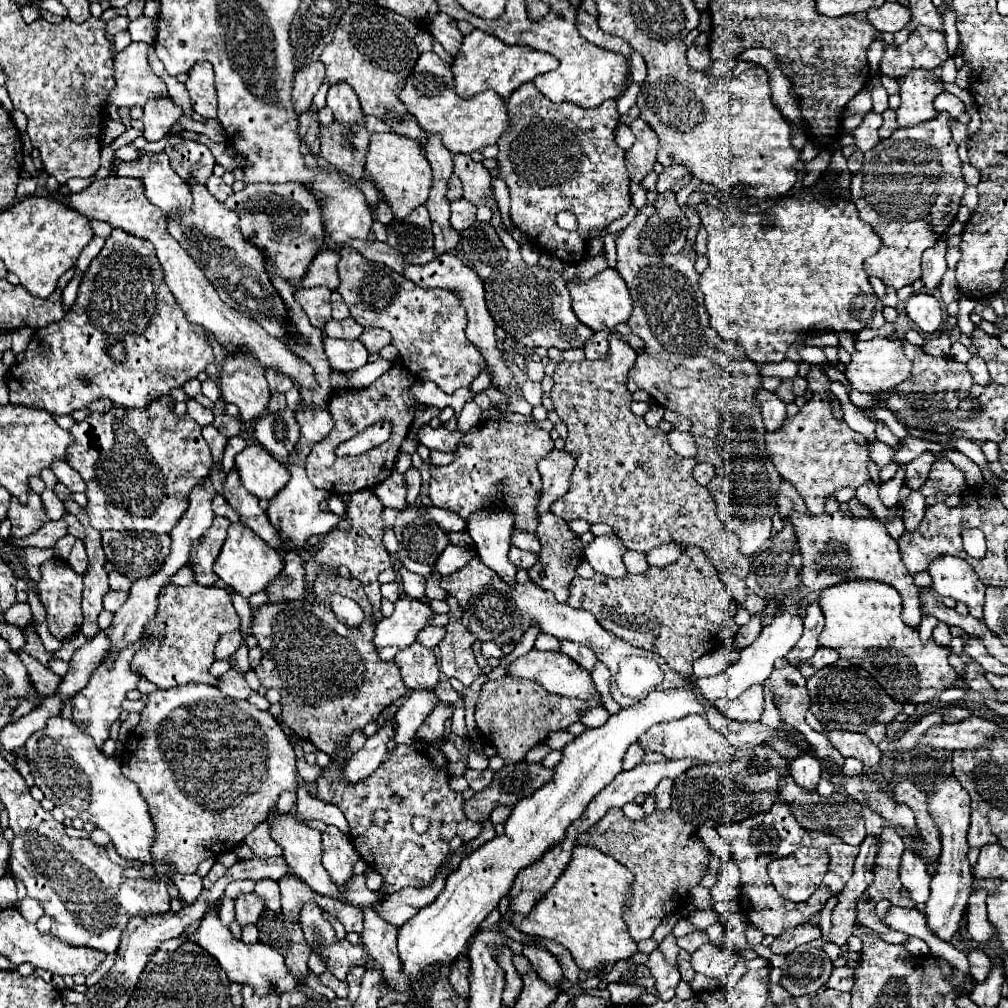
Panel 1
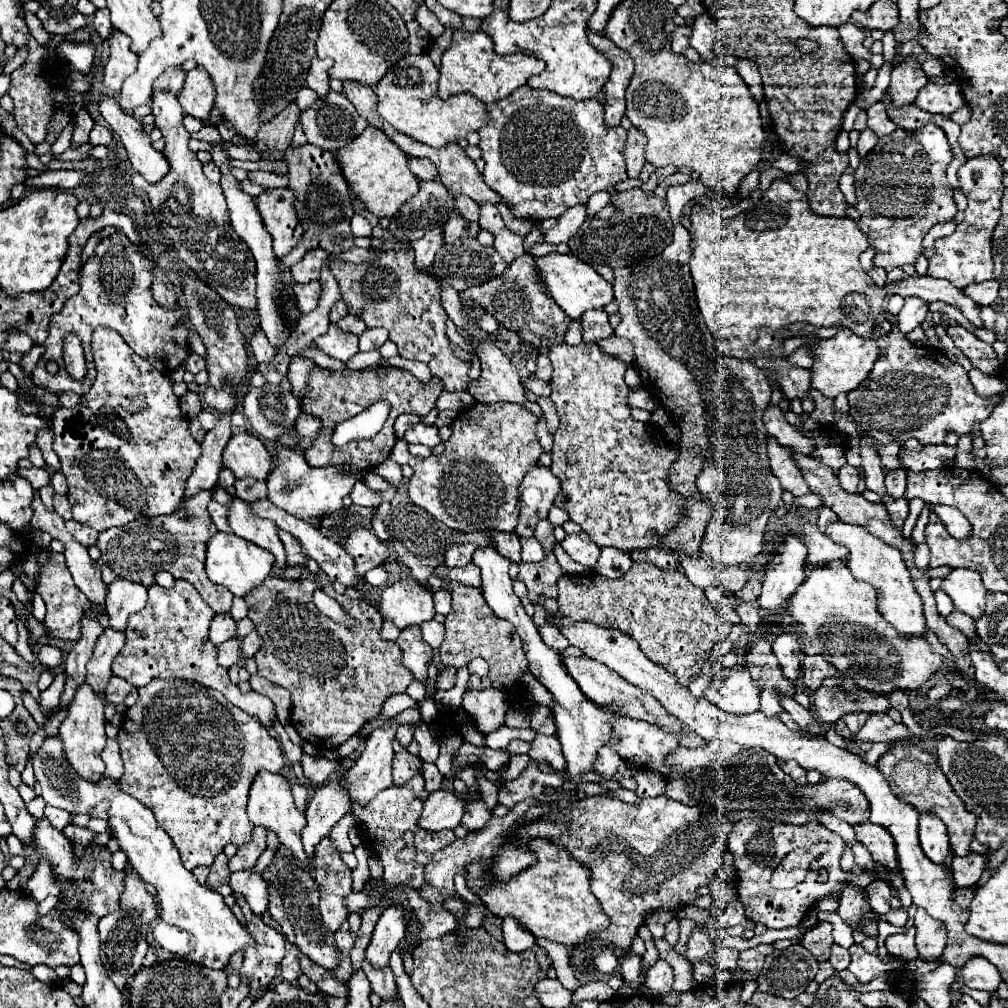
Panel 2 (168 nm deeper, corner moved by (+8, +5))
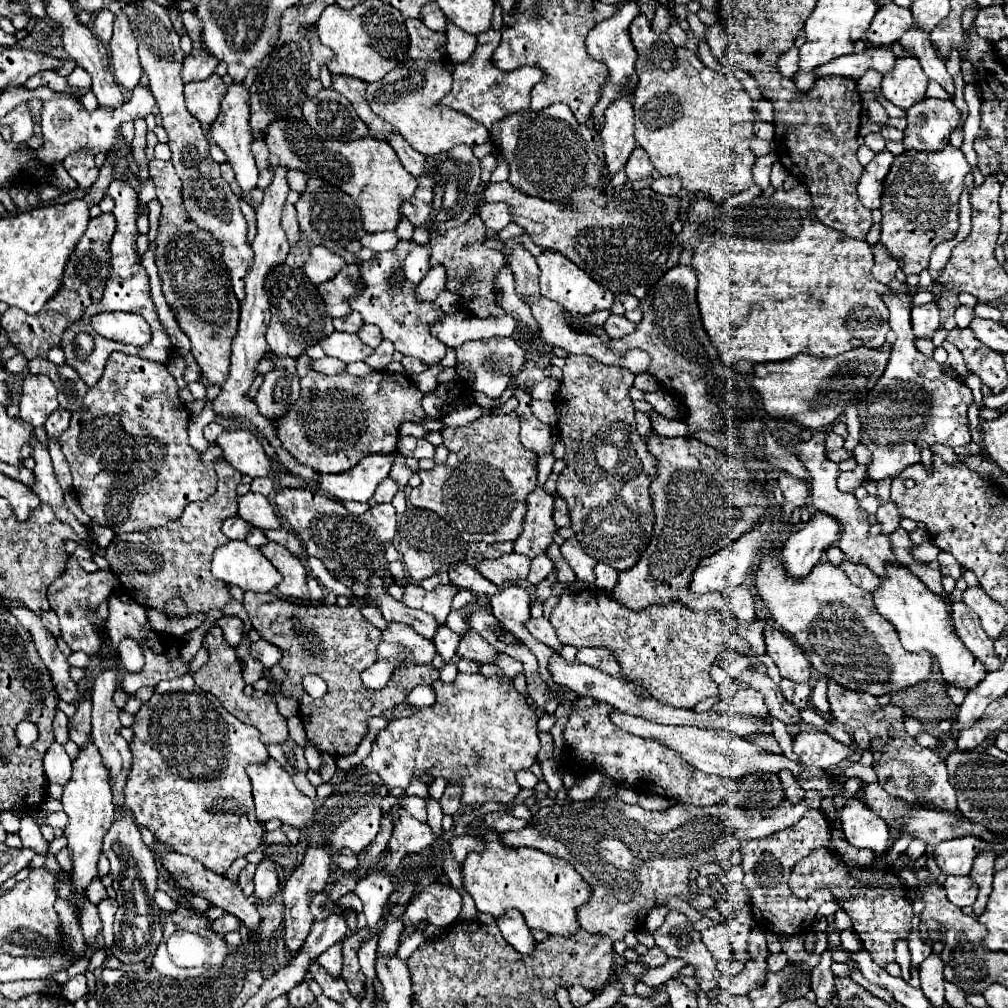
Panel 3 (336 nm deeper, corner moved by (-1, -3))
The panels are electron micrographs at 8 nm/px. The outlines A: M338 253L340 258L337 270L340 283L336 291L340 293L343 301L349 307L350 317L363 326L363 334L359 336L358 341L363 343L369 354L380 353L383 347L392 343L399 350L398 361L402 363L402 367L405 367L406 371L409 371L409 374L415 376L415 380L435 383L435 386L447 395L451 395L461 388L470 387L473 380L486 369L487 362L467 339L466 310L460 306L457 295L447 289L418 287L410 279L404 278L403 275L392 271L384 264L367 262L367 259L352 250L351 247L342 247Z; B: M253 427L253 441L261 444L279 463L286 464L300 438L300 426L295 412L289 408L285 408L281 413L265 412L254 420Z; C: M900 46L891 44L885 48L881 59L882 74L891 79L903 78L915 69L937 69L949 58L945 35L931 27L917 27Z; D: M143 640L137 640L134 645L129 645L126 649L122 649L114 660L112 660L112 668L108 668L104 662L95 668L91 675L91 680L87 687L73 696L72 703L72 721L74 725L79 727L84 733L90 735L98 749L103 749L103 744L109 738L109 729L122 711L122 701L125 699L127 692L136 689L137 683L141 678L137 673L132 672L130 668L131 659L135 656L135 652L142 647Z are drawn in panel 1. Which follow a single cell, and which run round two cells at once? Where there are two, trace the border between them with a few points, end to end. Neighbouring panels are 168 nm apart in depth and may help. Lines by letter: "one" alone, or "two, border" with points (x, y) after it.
A: two, border (364, 328), (368, 326), (384, 328), (391, 335), (392, 342)
B: one
C: one
D: one

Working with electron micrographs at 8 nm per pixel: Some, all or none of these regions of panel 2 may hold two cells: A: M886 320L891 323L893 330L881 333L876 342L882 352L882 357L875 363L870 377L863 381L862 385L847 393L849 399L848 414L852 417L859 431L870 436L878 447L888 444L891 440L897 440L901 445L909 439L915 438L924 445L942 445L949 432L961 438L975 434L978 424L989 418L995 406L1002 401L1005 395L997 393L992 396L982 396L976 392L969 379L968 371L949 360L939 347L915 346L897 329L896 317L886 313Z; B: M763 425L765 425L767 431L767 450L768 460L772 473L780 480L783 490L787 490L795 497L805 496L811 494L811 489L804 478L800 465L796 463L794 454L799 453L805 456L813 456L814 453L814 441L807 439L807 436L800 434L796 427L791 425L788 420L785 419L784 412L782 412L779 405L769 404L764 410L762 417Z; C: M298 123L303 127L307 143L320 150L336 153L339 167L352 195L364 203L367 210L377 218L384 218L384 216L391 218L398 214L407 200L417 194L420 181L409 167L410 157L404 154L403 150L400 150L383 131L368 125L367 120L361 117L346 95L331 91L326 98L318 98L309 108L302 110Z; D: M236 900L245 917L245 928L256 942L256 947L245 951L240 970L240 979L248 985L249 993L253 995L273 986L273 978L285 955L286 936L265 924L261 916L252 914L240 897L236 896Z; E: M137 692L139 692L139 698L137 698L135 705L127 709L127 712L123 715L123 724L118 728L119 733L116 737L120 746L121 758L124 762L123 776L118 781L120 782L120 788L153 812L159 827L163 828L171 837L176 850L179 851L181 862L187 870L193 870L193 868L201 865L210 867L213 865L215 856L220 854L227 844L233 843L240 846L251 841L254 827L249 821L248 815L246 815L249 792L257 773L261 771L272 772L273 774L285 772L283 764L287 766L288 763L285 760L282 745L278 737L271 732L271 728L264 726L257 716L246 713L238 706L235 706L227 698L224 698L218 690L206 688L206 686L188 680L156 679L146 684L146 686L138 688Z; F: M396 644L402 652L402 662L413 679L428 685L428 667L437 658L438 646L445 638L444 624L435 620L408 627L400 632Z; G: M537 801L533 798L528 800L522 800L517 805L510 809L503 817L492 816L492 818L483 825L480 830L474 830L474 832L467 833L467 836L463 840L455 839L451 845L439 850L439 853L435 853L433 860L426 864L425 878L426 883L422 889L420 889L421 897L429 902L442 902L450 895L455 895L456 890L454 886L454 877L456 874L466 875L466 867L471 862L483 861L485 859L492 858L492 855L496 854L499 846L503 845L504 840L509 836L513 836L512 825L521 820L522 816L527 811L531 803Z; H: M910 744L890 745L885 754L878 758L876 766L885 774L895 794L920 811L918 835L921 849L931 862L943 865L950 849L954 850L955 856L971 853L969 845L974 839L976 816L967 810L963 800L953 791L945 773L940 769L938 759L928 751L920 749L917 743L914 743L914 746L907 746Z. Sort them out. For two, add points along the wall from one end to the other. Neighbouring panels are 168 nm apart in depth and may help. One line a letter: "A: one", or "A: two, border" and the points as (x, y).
A: one
B: two, border (768, 437), (774, 437), (781, 444), (792, 447), (795, 453)
C: two, border (368, 125), (352, 139), (336, 153)
D: one
E: one
F: two, border (420, 625), (419, 629), (423, 640), (436, 650)
G: one
H: two, border (920, 811), (931, 810), (943, 823), (947, 830), (949, 846), (951, 848)

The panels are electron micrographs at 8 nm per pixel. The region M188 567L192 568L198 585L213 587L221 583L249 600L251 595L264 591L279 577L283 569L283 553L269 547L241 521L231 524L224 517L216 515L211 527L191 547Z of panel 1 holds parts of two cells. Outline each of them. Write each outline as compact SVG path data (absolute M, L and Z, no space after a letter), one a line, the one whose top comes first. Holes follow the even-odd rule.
M216 515L211 527L191 547L188 567L192 568L195 581L202 587L213 587L220 584L219 576L213 572L213 564L225 542L231 522Z
M241 521L228 527L225 542L213 564L213 572L219 576L221 585L236 591L247 600L251 595L264 591L268 584L279 577L282 569L283 553L269 547L259 535L255 535L251 529L243 526Z

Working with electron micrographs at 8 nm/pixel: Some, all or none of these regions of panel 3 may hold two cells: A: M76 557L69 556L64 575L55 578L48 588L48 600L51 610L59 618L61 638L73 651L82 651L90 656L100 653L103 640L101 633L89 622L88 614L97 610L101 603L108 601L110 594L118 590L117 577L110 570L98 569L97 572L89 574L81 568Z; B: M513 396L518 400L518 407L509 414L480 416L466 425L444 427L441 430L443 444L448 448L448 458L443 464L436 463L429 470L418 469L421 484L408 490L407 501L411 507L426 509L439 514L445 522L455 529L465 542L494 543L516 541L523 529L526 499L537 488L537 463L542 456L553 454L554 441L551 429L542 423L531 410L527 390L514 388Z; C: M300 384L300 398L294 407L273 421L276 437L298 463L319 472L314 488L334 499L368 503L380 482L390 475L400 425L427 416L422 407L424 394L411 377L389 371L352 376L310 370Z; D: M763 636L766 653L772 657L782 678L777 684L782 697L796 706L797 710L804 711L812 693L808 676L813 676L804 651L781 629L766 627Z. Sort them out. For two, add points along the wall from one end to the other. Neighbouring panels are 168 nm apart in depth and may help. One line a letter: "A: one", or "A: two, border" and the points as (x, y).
A: one
B: two, border (515, 410), (520, 424), (518, 431), (519, 441), (538, 458)
C: two, border (395, 452), (368, 454), (345, 471), (319, 475)
D: two, border (782, 679), (787, 678), (792, 681), (809, 683)

